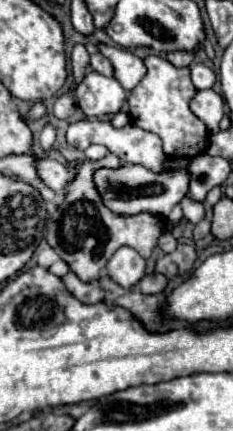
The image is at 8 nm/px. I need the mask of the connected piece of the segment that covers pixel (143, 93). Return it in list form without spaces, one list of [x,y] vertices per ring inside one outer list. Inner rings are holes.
[[[148,56],[144,66],[148,70],[146,76],[128,96],[132,124],[158,134],[164,142],[164,152],[170,158],[194,158],[202,154],[210,134],[206,124],[198,120],[188,108],[190,100],[198,92],[190,80],[190,68],[176,68],[162,56]]]

